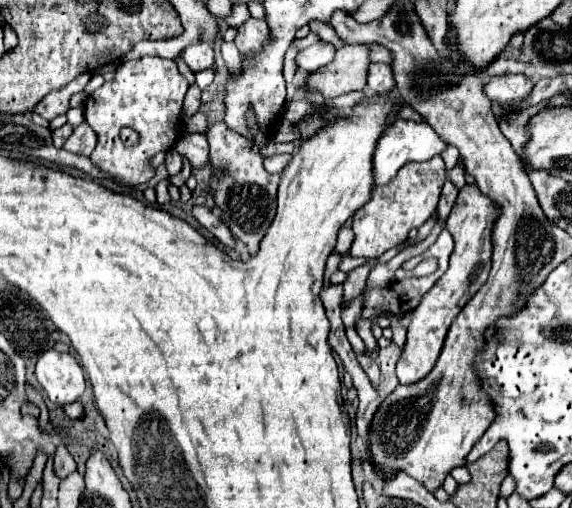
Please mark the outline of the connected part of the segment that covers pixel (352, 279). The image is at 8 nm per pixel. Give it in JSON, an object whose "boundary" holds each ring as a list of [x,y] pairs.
{"boundary":[[[364,264],[364,266],[360,266],[360,268],[356,268],[356,270],[352,270],[348,274],[348,280],[344,284],[344,298],[346,300],[353,300],[356,296],[360,296],[364,292],[370,270],[372,270],[372,266]]]}

